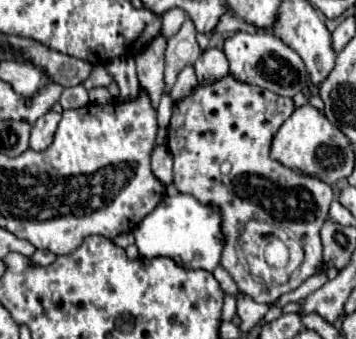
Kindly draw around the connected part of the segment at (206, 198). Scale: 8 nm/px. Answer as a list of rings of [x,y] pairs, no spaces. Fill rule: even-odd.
[[[227,75],[211,85],[197,85],[187,97],[175,101],[167,127],[167,147],[173,155],[173,187],[179,193],[197,197],[203,205],[217,205],[221,209],[221,227],[225,229],[221,267],[229,271],[241,293],[257,303],[273,303],[283,293],[299,287],[305,279],[317,273],[317,265],[323,261],[319,231],[327,219],[329,205],[335,199],[327,183],[317,177],[295,173],[269,155],[273,135],[293,111],[295,105],[291,97],[281,97],[269,89],[241,83]],[[223,161],[231,163],[229,175],[219,173]],[[251,219],[267,221],[299,235],[305,259],[301,263],[303,267],[293,273],[289,283],[263,287],[239,263],[235,245],[241,229]]]

